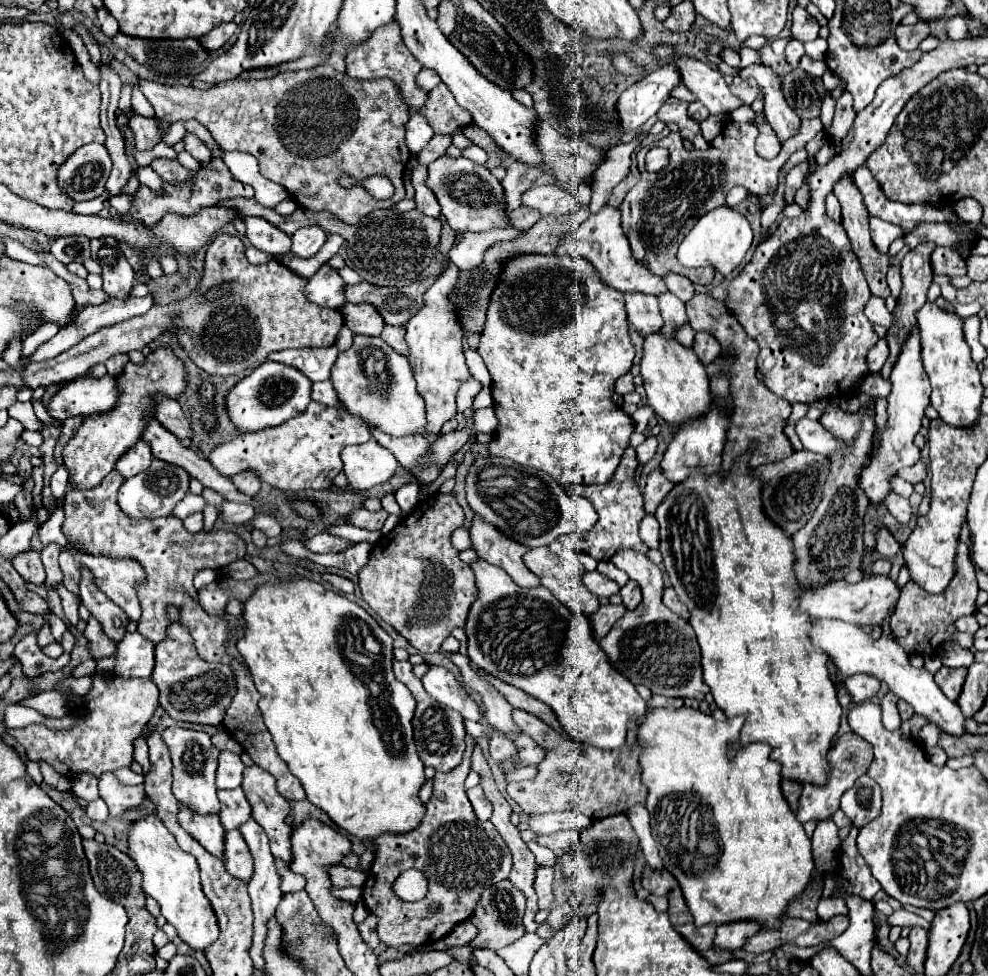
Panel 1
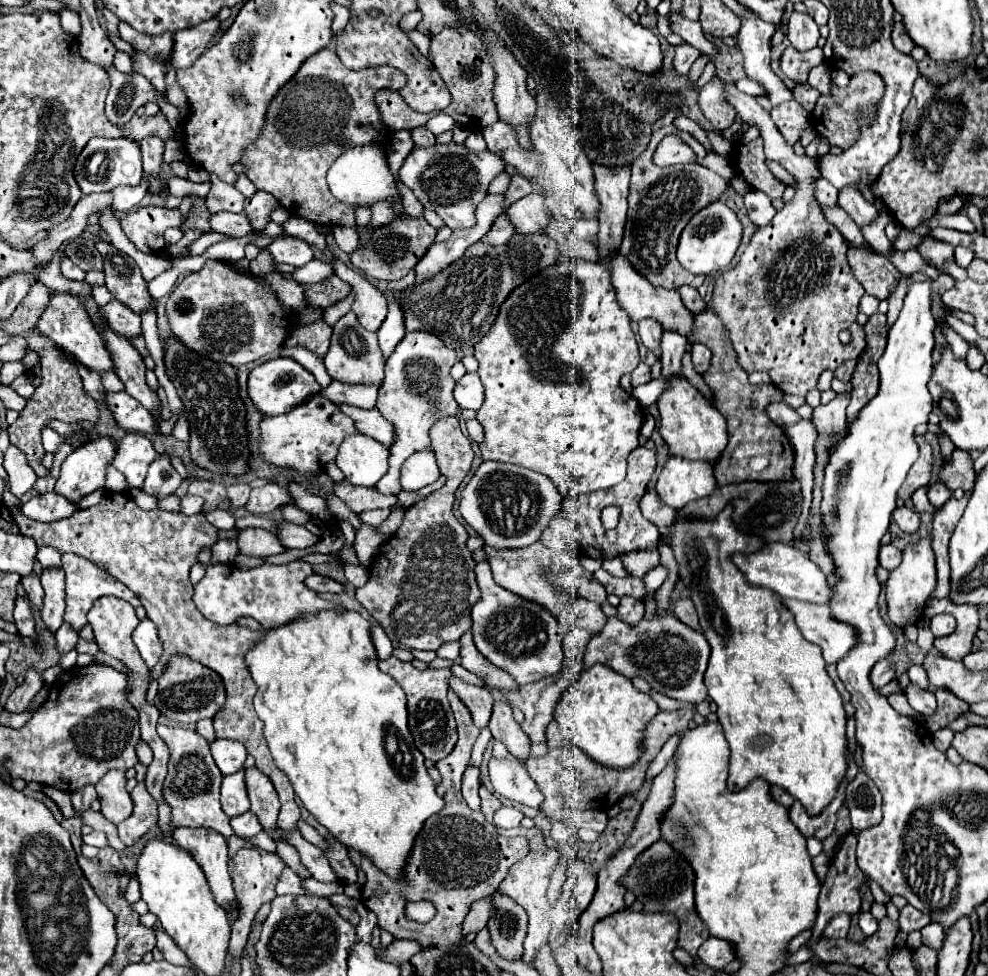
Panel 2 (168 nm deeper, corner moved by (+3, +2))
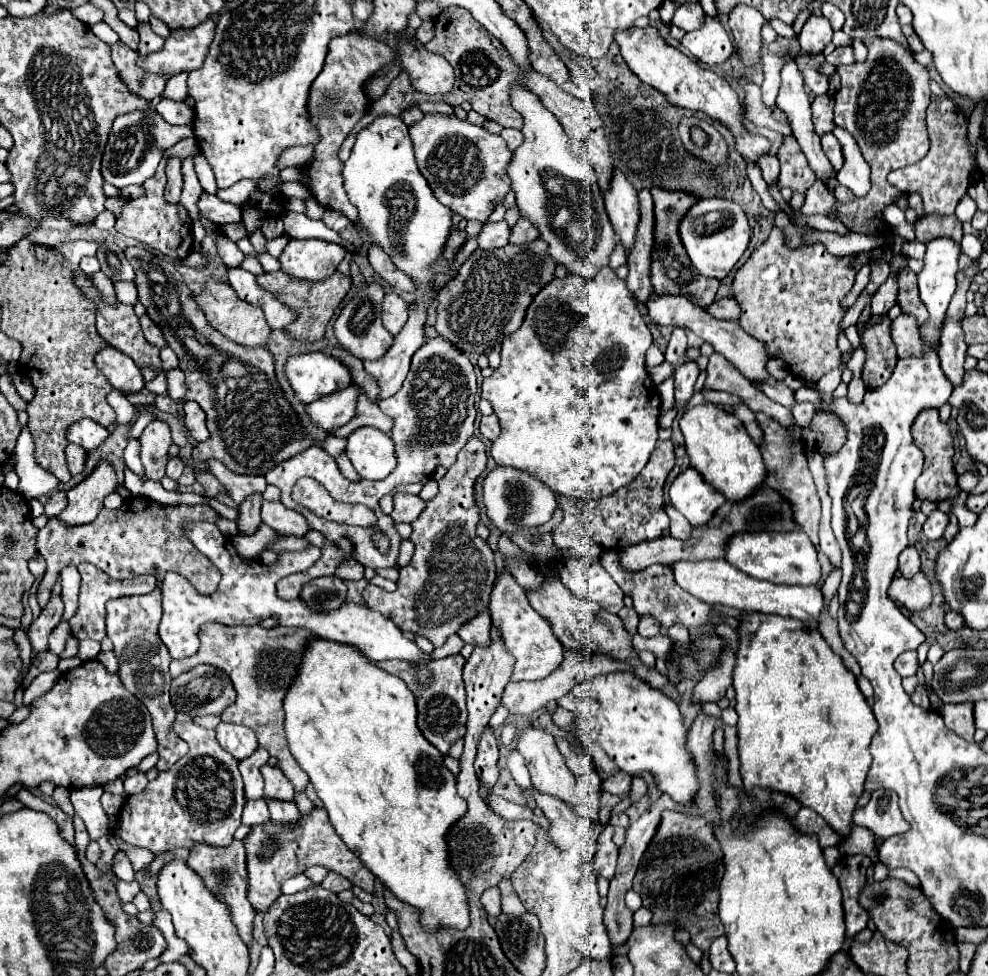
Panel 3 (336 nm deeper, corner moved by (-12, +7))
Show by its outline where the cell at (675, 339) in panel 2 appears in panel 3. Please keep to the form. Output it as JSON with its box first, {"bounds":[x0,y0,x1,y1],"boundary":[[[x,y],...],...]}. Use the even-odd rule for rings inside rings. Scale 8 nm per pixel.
{"bounds":[674,362,700,408],"boundary":[[[688,362],[674,372],[674,378],[676,378],[676,408],[686,408],[688,400],[694,394],[694,384],[696,384],[698,374],[700,372],[698,372],[694,362]]]}

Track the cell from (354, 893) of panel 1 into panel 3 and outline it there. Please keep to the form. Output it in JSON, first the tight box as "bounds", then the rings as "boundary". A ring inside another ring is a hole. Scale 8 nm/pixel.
{"bounds":[282,874,312,894],"boundary":[[[300,874],[300,876],[296,876],[296,878],[290,878],[288,882],[284,882],[284,888],[282,888],[282,894],[292,894],[292,892],[300,892],[300,890],[306,890],[306,888],[310,888],[312,886],[312,882],[304,876],[304,874]]]}

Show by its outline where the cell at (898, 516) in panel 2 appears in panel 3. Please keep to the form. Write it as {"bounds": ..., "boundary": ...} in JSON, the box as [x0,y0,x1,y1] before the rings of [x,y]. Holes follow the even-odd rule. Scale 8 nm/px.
{"bounds":[922,510,948,540],"boundary":[[[934,510],[930,516],[928,516],[928,520],[926,520],[926,524],[922,526],[922,530],[924,530],[924,534],[930,538],[930,540],[938,540],[938,538],[942,538],[944,536],[944,530],[946,530],[946,526],[948,526],[948,514],[944,514],[944,512],[940,512],[940,510]]]}

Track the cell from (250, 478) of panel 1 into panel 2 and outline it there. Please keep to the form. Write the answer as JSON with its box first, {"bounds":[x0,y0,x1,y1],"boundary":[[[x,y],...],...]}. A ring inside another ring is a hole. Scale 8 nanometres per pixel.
{"bounds":[227,483,251,509],"boundary":[[[235,483],[235,485],[227,487],[227,497],[235,509],[239,509],[247,503],[249,493],[251,493],[251,487],[247,483]]]}

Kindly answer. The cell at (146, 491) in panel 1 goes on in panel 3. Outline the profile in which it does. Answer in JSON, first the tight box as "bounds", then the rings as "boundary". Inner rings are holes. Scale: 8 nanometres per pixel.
{"bounds":[166,458,186,480],"boundary":[[[170,458],[168,466],[166,466],[166,476],[170,476],[172,480],[178,480],[182,476],[182,472],[184,472],[184,466],[186,464],[180,458]]]}

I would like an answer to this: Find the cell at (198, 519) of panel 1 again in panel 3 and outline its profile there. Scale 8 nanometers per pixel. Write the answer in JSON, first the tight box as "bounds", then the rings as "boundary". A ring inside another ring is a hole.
{"bounds":[140,420,172,480],"boundary":[[[162,420],[150,422],[140,436],[140,444],[140,458],[146,468],[146,476],[150,480],[162,480],[168,462],[168,448],[172,444],[170,426]]]}

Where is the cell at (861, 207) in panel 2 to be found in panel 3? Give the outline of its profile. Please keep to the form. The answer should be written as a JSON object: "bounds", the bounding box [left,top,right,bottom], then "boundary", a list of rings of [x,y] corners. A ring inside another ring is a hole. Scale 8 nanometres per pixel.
{"bounds":[832,126,870,196],"boundary":[[[836,126],[832,134],[838,138],[844,154],[844,166],[836,174],[836,180],[850,188],[856,196],[866,196],[866,190],[870,190],[870,168],[860,154],[860,148],[856,146],[856,140],[840,126]]]}

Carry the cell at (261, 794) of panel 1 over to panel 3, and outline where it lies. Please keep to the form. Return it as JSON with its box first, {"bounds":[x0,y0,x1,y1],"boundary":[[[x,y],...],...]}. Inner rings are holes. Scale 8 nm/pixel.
{"bounds":[262,764,294,800],"boundary":[[[266,764],[262,766],[262,776],[264,776],[264,794],[268,798],[280,798],[280,800],[292,800],[294,790],[292,784],[288,782],[288,778],[284,778],[284,772],[280,772],[278,768]]]}

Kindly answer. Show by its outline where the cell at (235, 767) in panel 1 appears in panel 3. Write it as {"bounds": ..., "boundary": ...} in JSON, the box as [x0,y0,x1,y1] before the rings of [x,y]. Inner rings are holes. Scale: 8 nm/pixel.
{"bounds":[216,722,258,760],"boundary":[[[220,722],[216,726],[216,738],[218,738],[220,746],[224,750],[228,750],[236,760],[248,758],[258,748],[256,734],[250,728],[244,728],[242,724]]]}

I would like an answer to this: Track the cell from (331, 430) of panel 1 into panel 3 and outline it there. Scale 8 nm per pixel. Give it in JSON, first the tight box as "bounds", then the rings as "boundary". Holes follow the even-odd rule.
{"bounds":[306,386,360,432],"boundary":[[[348,386],[330,396],[310,402],[306,406],[306,410],[308,410],[308,416],[312,418],[312,422],[316,422],[322,430],[330,432],[332,428],[346,424],[354,416],[358,396],[360,396],[360,388]]]}

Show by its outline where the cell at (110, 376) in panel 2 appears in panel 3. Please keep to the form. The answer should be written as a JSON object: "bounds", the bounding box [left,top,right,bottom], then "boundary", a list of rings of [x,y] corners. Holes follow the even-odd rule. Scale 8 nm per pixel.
{"bounds":[146,372,168,394],"boundary":[[[160,372],[152,382],[146,382],[146,390],[154,392],[154,394],[164,394],[168,388],[168,382],[166,382],[166,374]]]}

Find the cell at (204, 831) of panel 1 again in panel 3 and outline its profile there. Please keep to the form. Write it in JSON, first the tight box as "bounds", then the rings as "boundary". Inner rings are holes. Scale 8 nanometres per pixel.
{"bounds":[188,840,254,944],"boundary":[[[234,840],[228,848],[214,848],[214,846],[194,846],[194,850],[188,856],[188,866],[200,874],[202,882],[206,882],[208,890],[228,906],[232,922],[238,926],[238,932],[244,940],[244,944],[252,942],[252,922],[254,922],[254,908],[248,902],[246,890],[248,890],[248,876],[246,876],[246,854],[244,844]]]}

